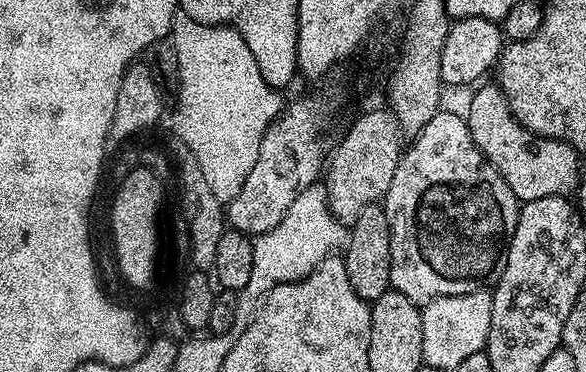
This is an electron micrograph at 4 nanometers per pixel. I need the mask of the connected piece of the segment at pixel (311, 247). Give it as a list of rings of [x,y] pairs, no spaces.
[[[324,183],[307,186],[307,190],[303,190],[303,194],[295,198],[295,202],[291,202],[291,210],[283,214],[283,222],[279,222],[279,226],[267,230],[253,240],[255,259],[251,265],[251,279],[237,296],[233,332],[242,332],[249,325],[265,293],[280,284],[290,284],[311,275],[328,256],[340,253],[344,249],[349,243],[349,234],[350,229],[331,214]]]

